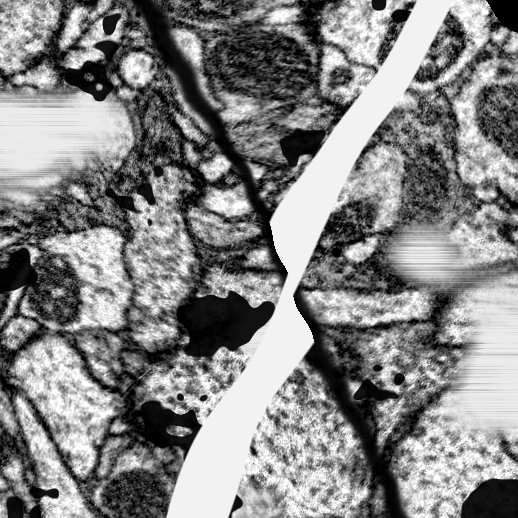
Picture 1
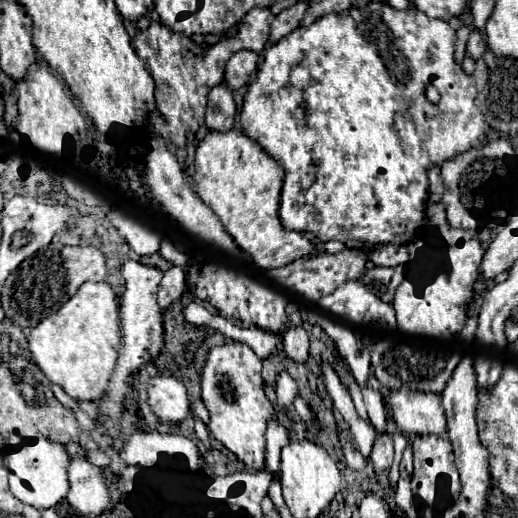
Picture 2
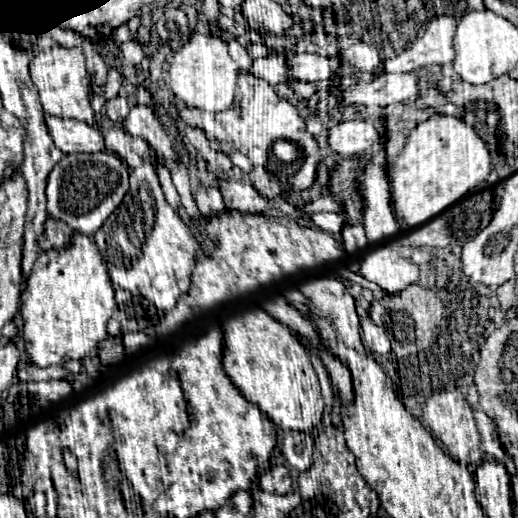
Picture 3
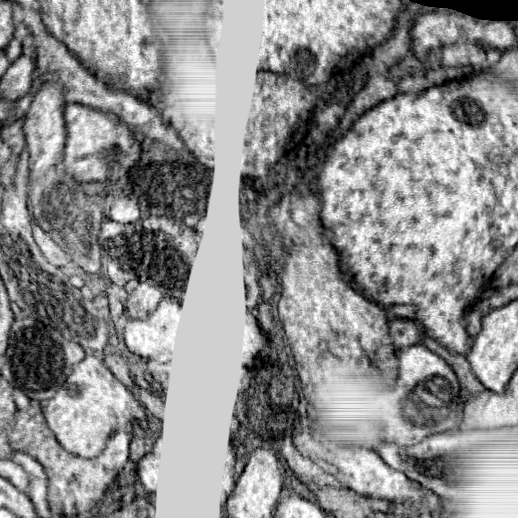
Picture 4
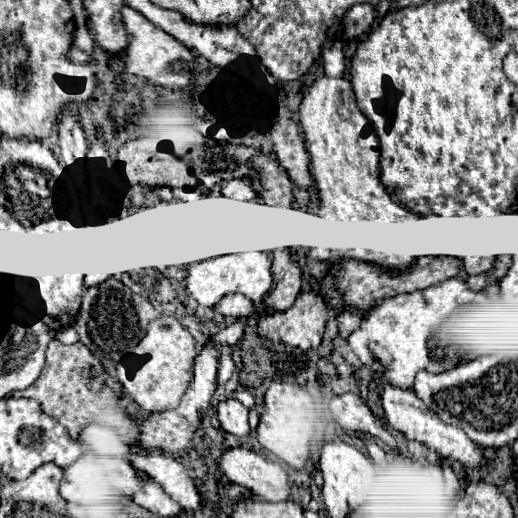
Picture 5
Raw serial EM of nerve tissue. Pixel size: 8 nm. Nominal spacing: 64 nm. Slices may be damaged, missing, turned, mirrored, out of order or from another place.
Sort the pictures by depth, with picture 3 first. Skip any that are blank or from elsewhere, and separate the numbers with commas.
3, 2, 1, 5, 4

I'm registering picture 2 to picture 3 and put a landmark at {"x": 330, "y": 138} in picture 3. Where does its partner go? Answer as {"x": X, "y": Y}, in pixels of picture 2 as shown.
{"x": 186, "y": 402}

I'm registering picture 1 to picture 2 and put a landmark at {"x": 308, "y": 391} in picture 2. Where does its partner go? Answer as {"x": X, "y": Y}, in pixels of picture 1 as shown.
{"x": 70, "y": 192}

